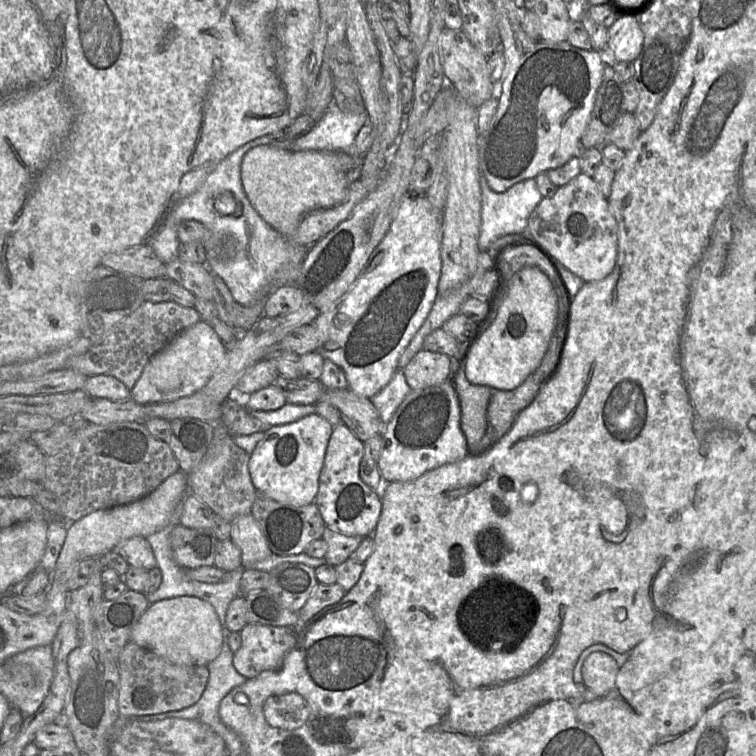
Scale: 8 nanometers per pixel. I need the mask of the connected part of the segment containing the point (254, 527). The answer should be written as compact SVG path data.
M252 514L240 515L231 523L230 540L241 550L241 568L252 568L255 563L271 556L267 540Z

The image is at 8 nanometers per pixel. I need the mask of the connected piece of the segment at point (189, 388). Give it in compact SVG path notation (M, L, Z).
M199 320L182 331L147 363L136 384L130 389L130 399L140 405L173 402L189 397L202 389L223 362L226 347L214 328Z

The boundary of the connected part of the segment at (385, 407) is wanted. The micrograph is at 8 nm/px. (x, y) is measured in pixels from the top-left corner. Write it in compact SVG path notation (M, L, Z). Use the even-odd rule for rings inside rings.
M398 369L389 383L371 398L383 424L386 425L392 419L411 391L403 370Z

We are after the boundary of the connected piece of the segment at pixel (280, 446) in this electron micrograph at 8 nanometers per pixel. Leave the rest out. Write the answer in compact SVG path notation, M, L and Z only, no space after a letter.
M317 414L267 428L249 459L249 472L256 490L292 506L314 503L333 428L329 421Z

